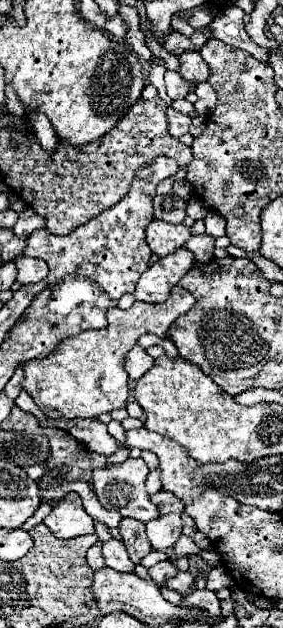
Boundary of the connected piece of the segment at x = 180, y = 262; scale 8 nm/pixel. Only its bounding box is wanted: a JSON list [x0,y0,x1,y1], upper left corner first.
[133,247,195,303]

